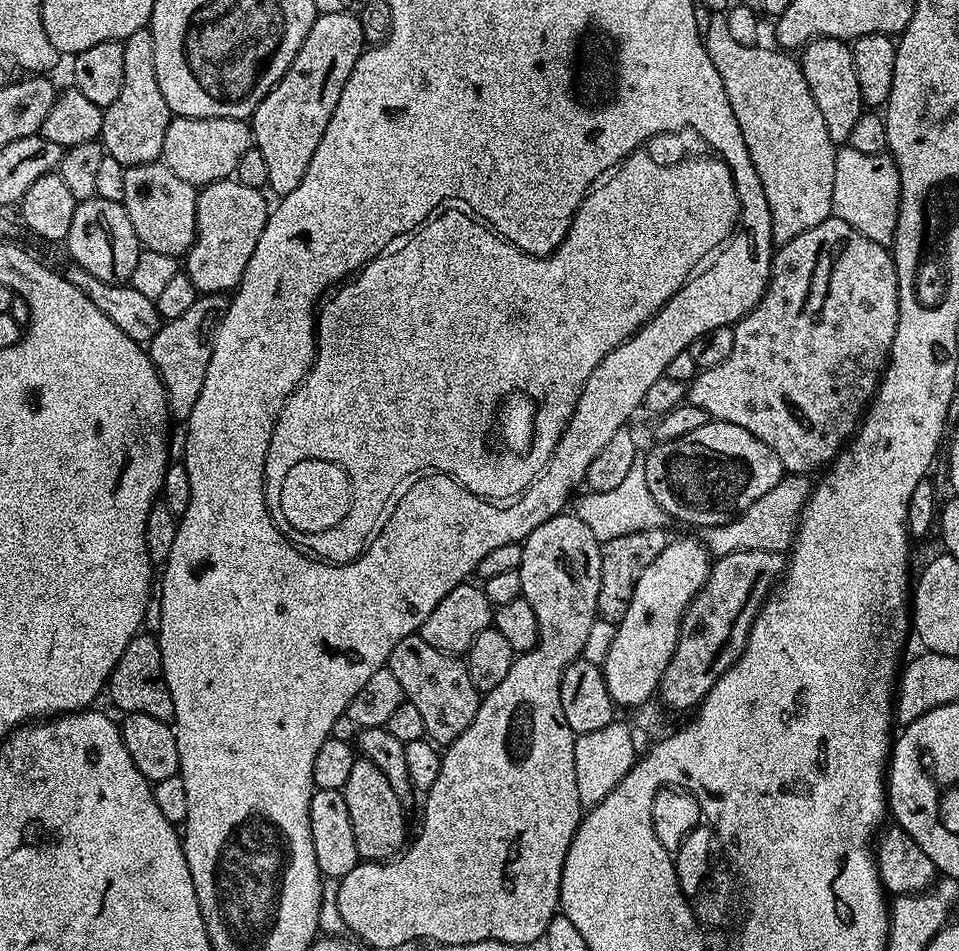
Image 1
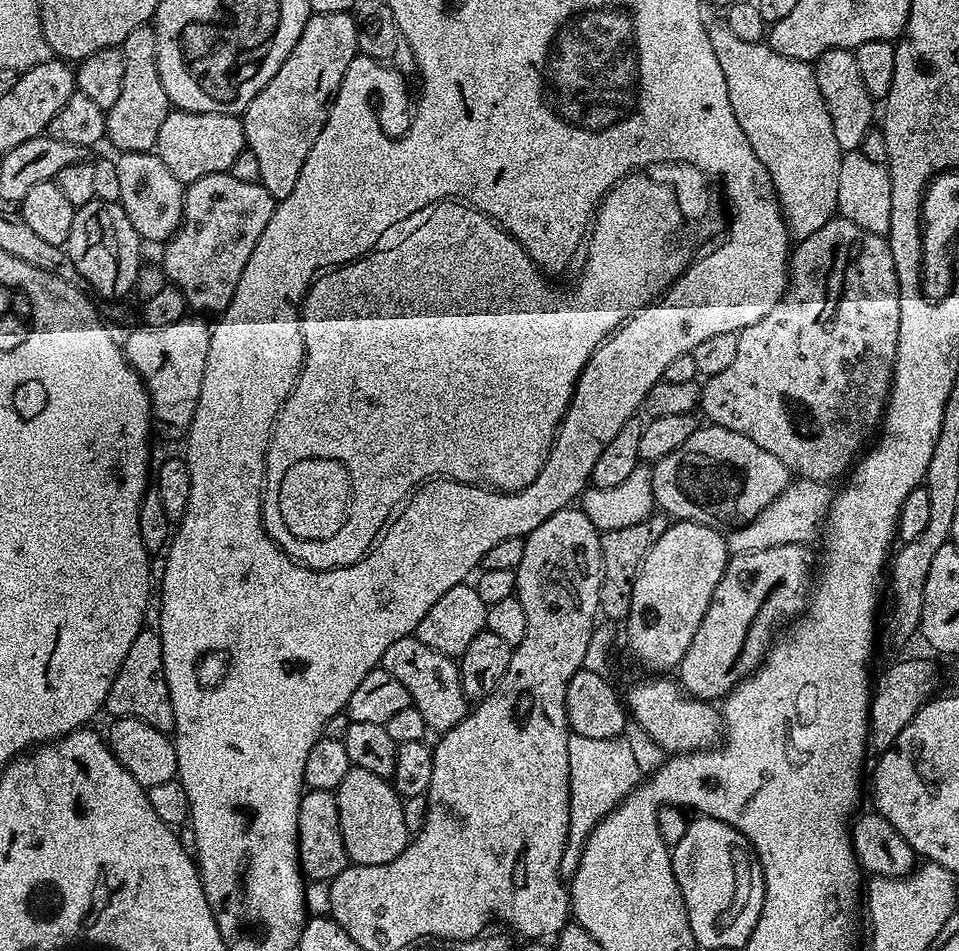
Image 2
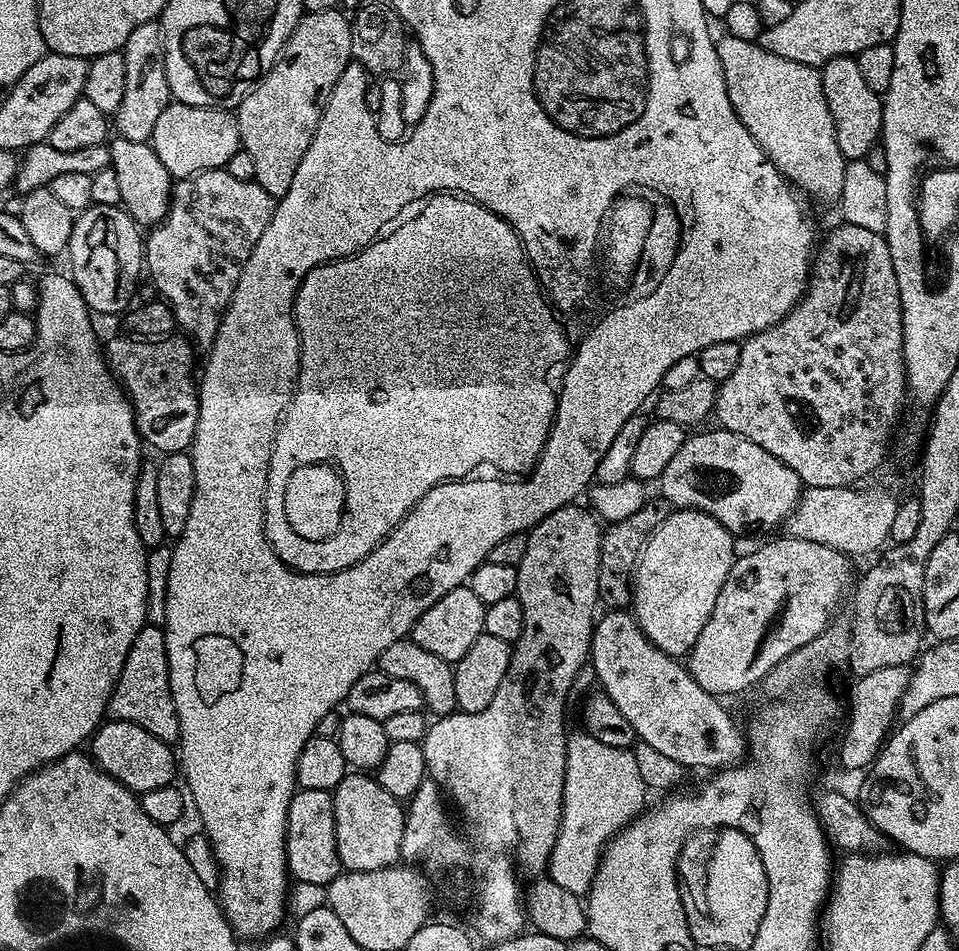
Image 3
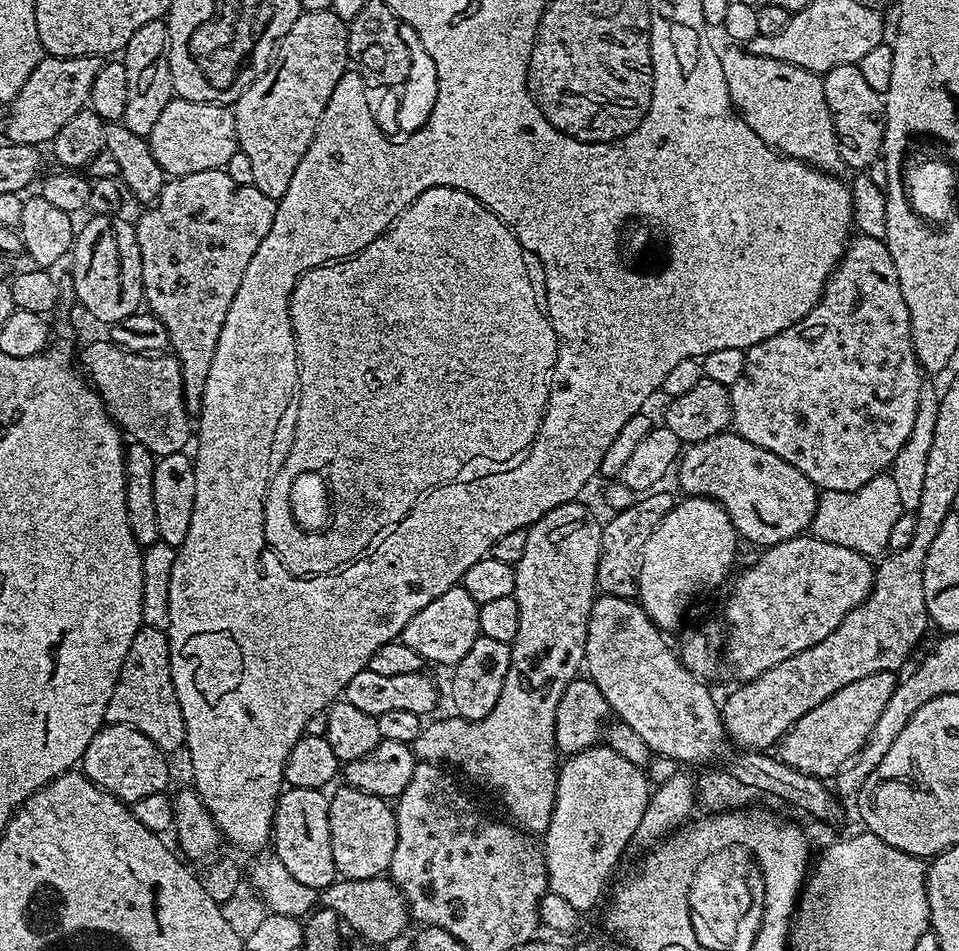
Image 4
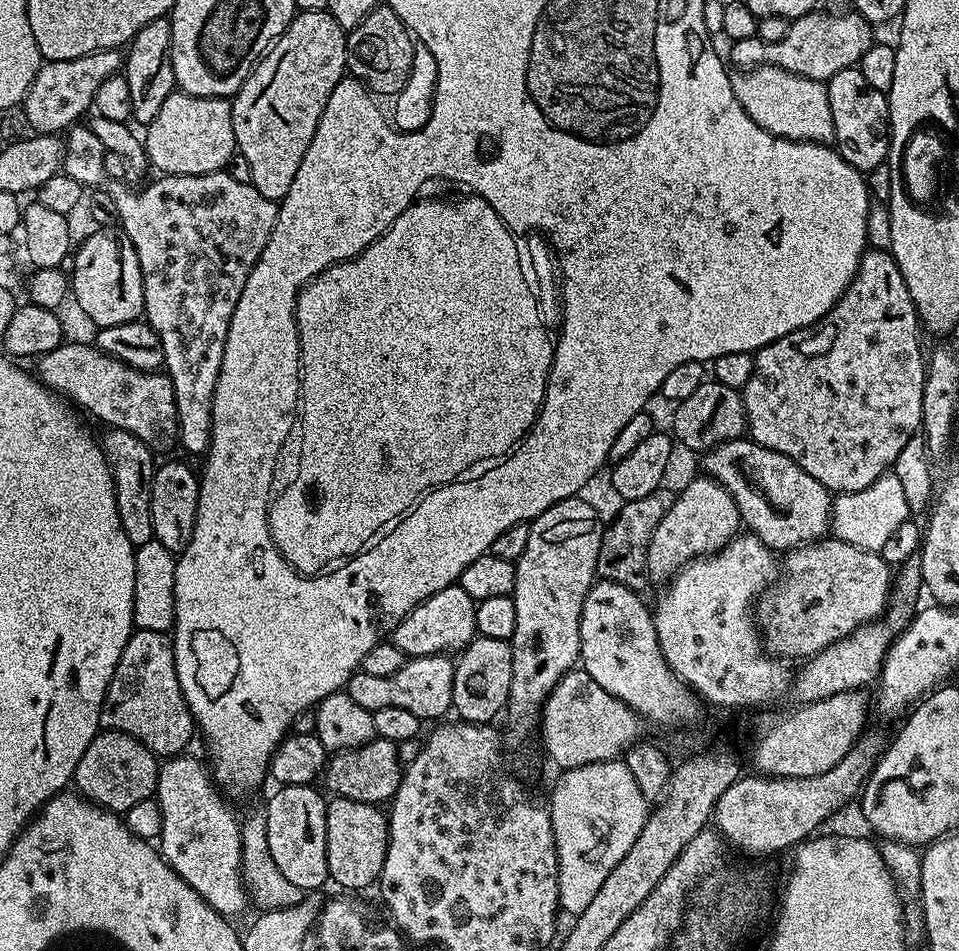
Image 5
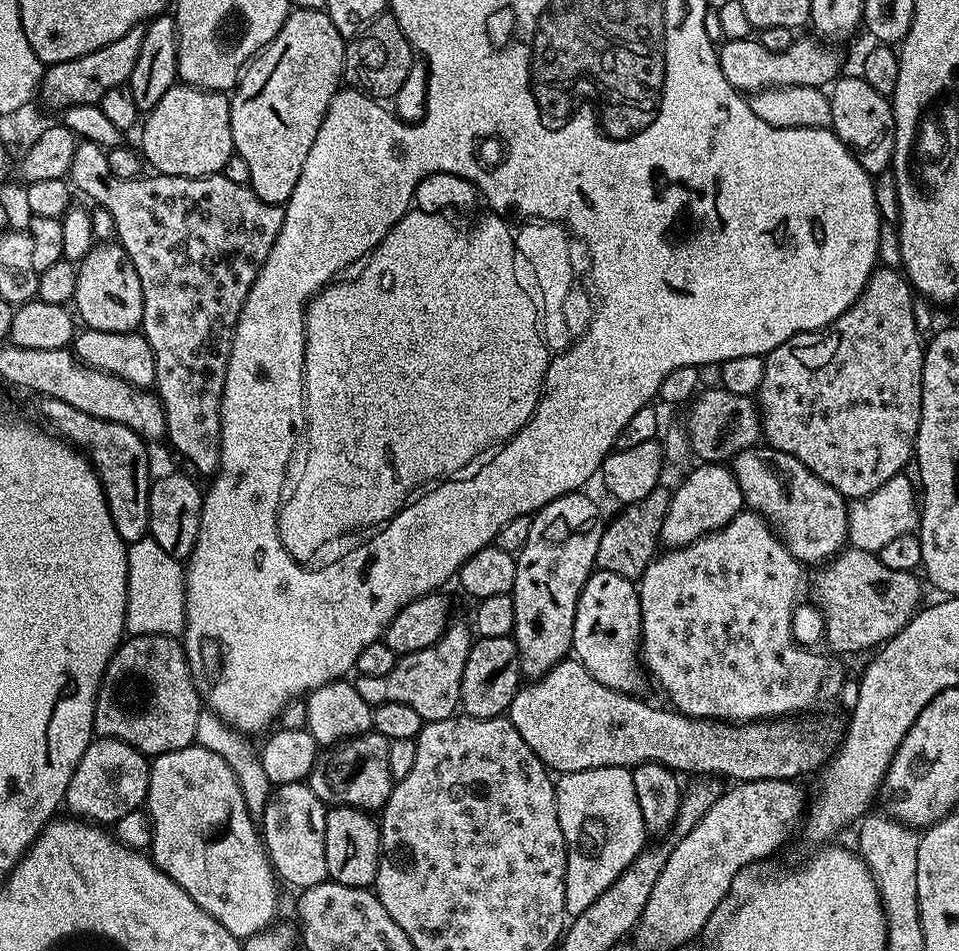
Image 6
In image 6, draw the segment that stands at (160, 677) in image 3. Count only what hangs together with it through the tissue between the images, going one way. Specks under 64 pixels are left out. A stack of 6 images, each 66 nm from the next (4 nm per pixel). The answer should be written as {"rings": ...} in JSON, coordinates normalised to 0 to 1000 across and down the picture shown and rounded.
{"rings":[[[133,669],[115,692],[104,714],[96,769],[101,775],[109,774],[129,780],[151,795],[162,797],[174,791],[201,785],[210,746],[211,737],[200,716],[191,676],[181,669]]]}

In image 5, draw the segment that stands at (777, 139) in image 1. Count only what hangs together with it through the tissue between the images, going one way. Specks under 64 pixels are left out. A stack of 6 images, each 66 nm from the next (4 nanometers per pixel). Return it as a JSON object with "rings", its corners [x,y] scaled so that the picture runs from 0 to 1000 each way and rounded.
{"rings":[[[807,69],[777,72],[762,77],[765,103],[799,137],[821,147],[842,147],[848,151],[867,152],[872,146],[870,123],[865,120],[863,89]]]}

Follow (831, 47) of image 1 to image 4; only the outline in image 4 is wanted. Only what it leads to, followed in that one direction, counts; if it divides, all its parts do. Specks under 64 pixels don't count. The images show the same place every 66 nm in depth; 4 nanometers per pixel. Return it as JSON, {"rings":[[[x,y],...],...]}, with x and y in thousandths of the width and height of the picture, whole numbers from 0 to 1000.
{"rings":[[[879,67],[870,69],[870,74],[858,77],[861,95],[861,111],[865,111],[865,124],[870,128],[870,137],[874,145],[874,162],[877,174],[893,179],[903,179],[912,168],[919,167],[922,158],[922,101],[907,95],[907,90],[899,82],[896,67]]]}

